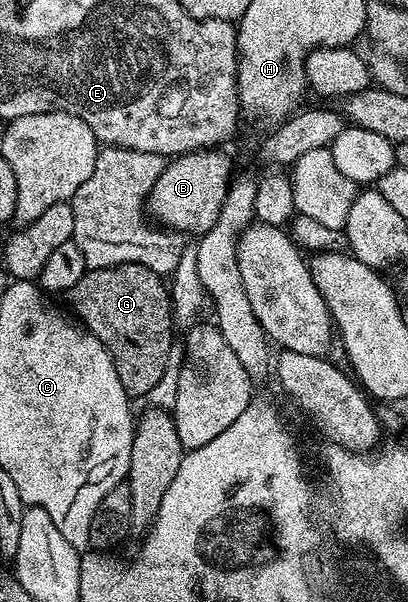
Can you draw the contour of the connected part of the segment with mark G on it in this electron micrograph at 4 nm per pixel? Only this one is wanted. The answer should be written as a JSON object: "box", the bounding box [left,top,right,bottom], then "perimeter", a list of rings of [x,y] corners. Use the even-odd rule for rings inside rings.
{"box":[67,263,175,399],"perimeter":[[[123,263],[115,267],[89,269],[67,294],[72,316],[90,329],[95,339],[103,343],[103,347],[107,347],[111,363],[115,363],[115,375],[119,375],[119,383],[123,383],[123,391],[131,399],[148,398],[155,383],[163,379],[166,369],[171,365],[169,352],[173,349],[173,329],[175,330],[173,303],[170,286],[161,281],[164,281],[162,274],[151,271],[151,267],[143,267],[139,263]]]}

